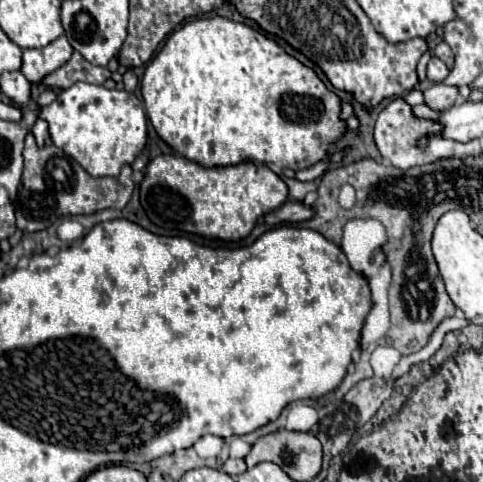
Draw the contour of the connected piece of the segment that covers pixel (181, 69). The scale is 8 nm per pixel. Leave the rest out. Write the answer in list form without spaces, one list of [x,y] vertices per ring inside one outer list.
[[[221,16],[191,20],[177,28],[147,64],[141,80],[141,94],[147,116],[159,138],[177,154],[205,168],[251,160],[267,166],[301,170],[323,160],[345,134],[345,122],[339,118],[339,98],[311,68],[285,54],[277,42],[257,30]]]

